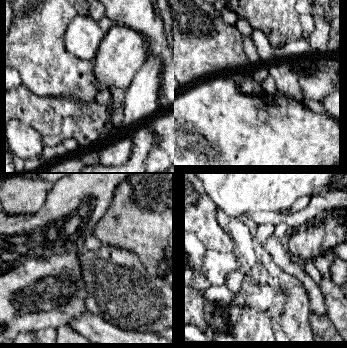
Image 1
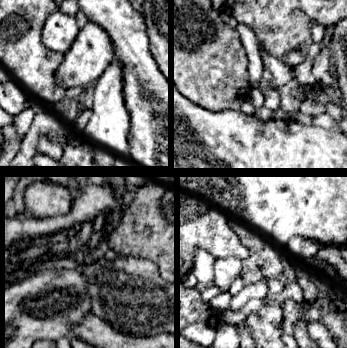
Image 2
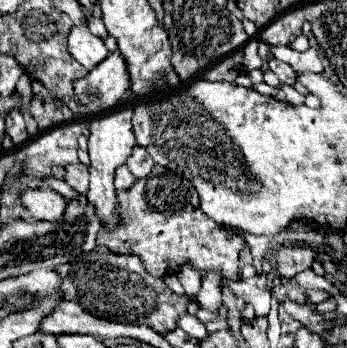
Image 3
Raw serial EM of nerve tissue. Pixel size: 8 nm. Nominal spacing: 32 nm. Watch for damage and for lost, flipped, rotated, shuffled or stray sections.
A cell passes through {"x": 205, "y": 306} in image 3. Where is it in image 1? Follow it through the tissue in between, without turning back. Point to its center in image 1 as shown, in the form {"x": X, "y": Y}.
{"x": 218, "y": 266}

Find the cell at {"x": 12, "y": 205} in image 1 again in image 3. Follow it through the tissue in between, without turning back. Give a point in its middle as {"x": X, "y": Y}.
{"x": 44, "y": 204}

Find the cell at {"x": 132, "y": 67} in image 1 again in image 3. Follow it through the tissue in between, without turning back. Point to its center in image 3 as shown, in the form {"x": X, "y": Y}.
{"x": 108, "y": 84}

